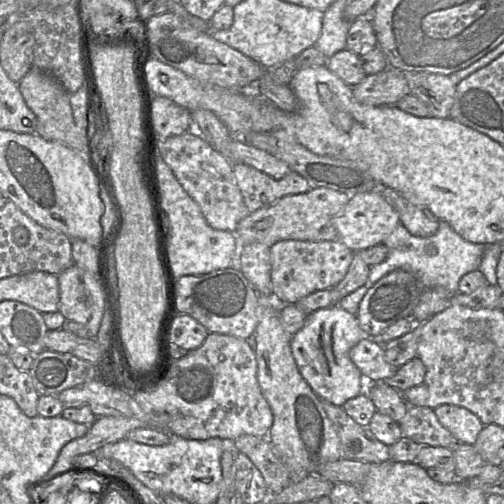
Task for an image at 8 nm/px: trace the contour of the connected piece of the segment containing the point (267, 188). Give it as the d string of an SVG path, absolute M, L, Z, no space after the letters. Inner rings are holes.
M233 164L233 172L249 213L270 206L285 196L305 193L312 188L295 171L274 179L252 166Z

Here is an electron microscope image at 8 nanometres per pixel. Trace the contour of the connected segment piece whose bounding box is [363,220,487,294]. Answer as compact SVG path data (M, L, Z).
M441 220L436 233L428 237L413 236L400 223L382 243L388 248L388 255L382 263L370 268L363 286L371 288L388 273L401 269L414 275L425 289L441 287L449 294L458 292L459 280L463 275L479 268L487 246L465 240L447 222Z

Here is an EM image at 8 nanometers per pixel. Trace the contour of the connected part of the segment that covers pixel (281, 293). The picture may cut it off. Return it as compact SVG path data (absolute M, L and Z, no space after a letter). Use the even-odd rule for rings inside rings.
M282 240L270 247L272 297L277 304L295 304L321 290L333 288L343 280L352 263L354 252L339 240Z

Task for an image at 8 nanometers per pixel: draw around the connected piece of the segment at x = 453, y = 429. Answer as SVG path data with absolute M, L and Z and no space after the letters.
M443 404L434 409L439 422L460 442L474 445L484 427L480 419L465 407Z

